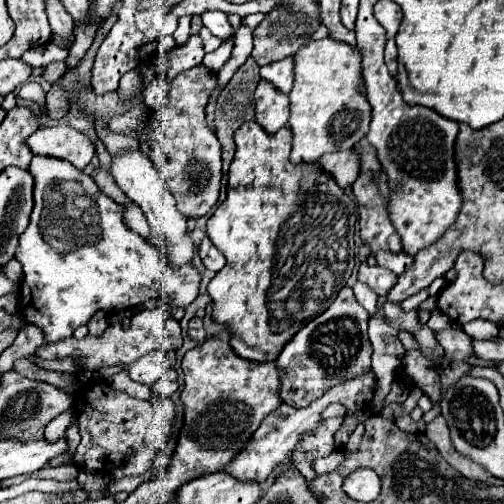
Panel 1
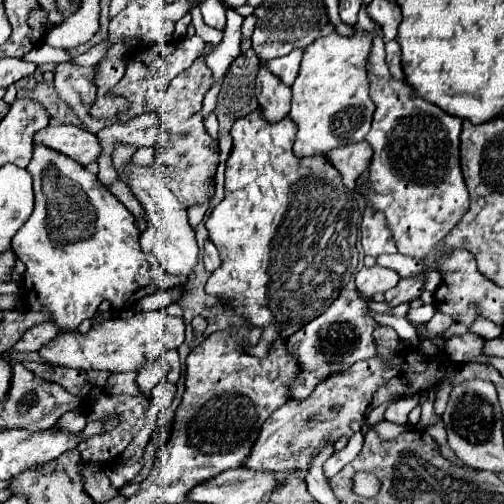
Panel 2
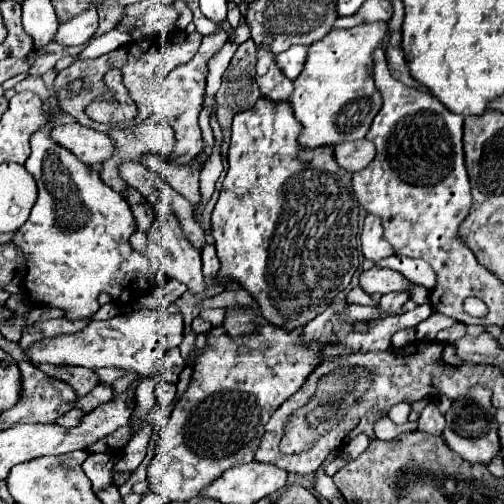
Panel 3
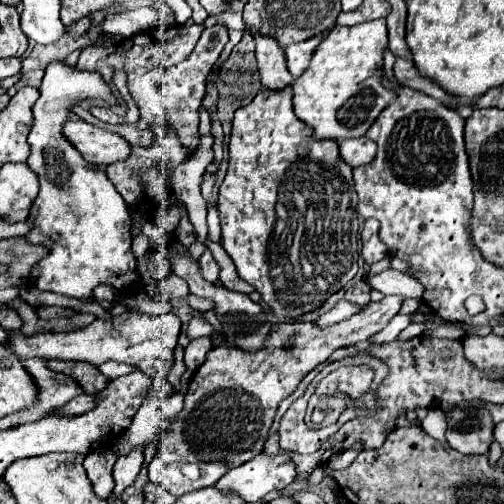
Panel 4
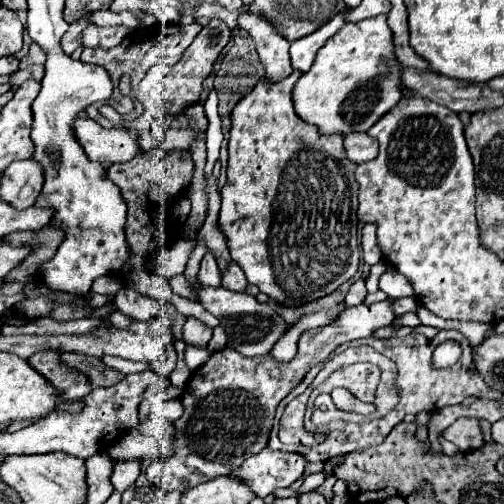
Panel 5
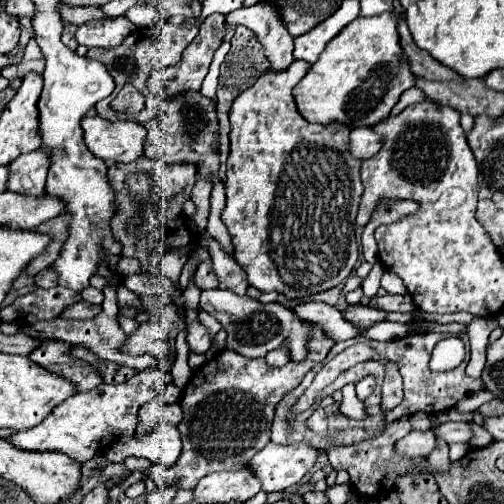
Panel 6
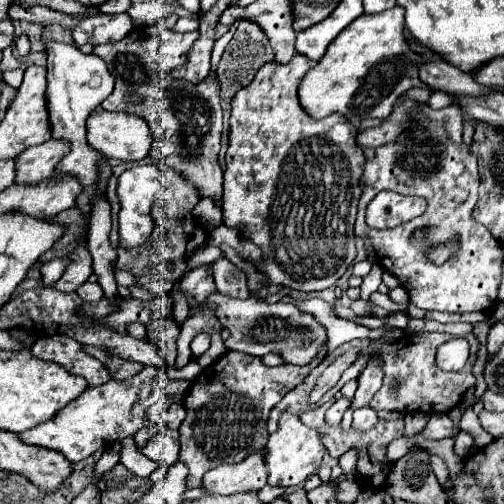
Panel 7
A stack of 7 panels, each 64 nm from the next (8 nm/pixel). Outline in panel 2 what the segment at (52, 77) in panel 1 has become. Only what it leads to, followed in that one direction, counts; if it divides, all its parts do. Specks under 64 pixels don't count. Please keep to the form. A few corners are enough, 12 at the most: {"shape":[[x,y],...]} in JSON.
{"shape":[[58,64],[60,98],[96,134],[104,120],[90,116],[96,102],[94,66]]}

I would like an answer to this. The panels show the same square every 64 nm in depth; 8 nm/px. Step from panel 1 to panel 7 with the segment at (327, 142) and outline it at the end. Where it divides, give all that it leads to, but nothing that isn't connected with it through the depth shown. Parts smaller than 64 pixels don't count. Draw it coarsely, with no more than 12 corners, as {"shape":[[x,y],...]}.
{"shape":[[402,6],[362,14],[302,78],[310,118],[386,120],[420,86]]}

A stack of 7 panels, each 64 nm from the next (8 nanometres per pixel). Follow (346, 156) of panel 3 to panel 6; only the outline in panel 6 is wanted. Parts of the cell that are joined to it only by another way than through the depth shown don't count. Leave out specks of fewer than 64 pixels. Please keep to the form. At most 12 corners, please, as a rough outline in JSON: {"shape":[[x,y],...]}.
{"shape":[[370,128],[350,130],[350,154],[368,160],[382,148]]}

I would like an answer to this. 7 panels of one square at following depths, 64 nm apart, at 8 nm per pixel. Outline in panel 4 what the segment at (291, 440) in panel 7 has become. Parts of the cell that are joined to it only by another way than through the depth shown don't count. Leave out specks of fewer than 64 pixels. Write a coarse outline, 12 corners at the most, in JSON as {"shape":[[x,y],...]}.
{"shape":[[288,454],[256,456],[230,468],[222,494],[258,502],[296,476]]}

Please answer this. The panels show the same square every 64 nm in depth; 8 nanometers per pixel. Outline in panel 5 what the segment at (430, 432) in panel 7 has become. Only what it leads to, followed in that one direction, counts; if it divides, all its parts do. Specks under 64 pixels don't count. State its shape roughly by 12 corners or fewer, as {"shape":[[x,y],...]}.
{"shape":[[458,418],[442,434],[460,452],[484,446],[478,418]]}

